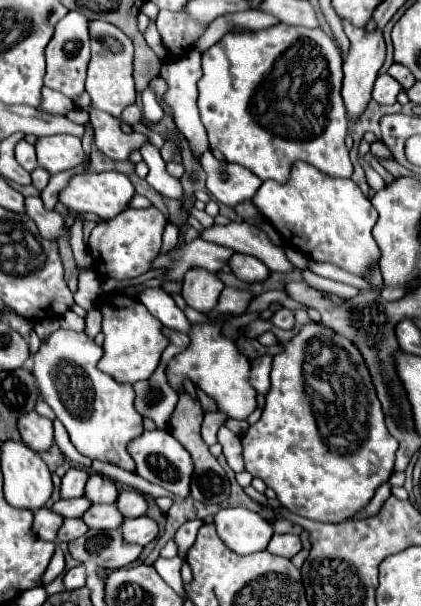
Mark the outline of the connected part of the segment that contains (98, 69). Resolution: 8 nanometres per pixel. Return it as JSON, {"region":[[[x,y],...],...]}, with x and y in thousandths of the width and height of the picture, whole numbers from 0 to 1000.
{"region":[[[214,35],[214,78],[219,97],[209,107],[204,153],[219,163],[219,180],[238,180],[271,193],[285,193],[290,180],[323,167],[323,147],[314,130],[314,68],[257,35]]]}

